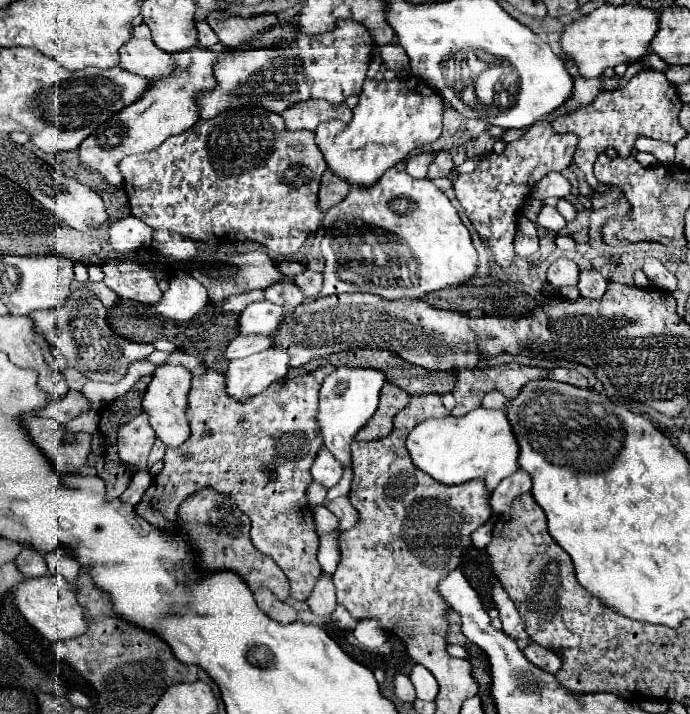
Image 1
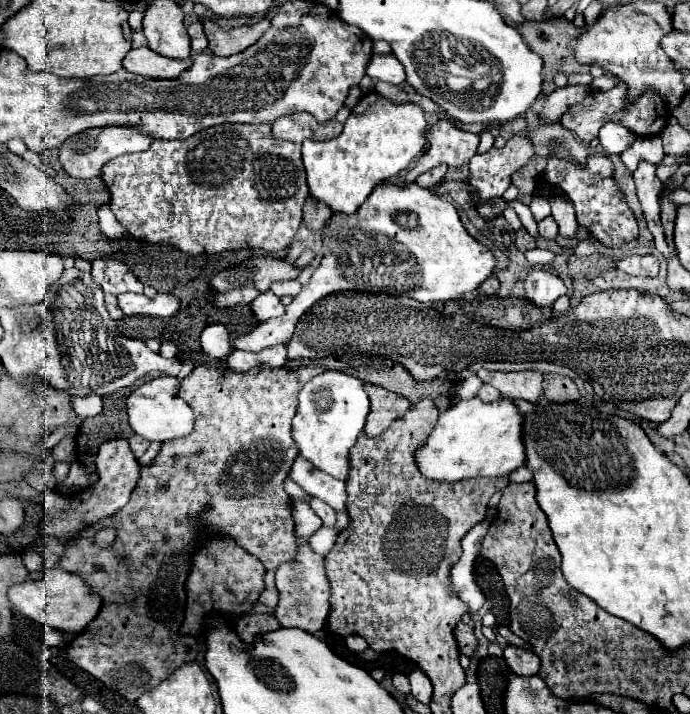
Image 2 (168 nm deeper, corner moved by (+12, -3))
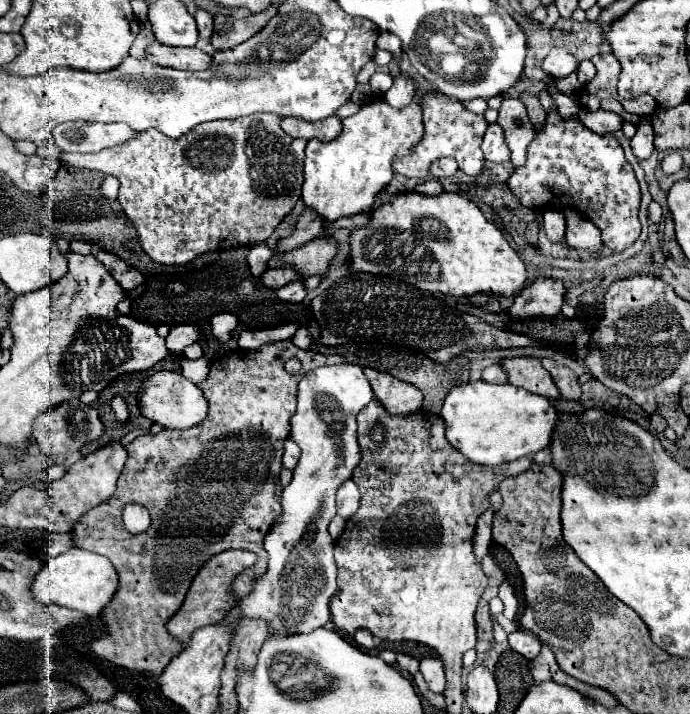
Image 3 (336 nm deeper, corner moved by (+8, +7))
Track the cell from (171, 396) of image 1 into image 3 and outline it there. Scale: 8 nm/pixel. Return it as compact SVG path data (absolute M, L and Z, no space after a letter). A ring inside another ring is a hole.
M158 371L150 375L146 381L146 389L140 395L140 413L148 417L152 423L158 423L166 429L188 429L204 421L208 413L208 403L202 391L192 381L188 381L182 373Z

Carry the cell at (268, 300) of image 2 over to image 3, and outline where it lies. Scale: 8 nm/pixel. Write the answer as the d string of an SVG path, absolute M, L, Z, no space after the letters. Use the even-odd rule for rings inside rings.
M300 281L288 283L284 287L278 287L278 289L274 289L274 293L284 303L300 303L306 297L306 291L304 291L304 287L302 287Z

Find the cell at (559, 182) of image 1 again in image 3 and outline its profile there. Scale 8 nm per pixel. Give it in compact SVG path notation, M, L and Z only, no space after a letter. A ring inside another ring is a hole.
M574 209L564 211L564 215L566 215L566 243L570 247L592 249L592 251L600 249L602 245L600 231L596 229L596 225L592 225L592 221L582 217Z

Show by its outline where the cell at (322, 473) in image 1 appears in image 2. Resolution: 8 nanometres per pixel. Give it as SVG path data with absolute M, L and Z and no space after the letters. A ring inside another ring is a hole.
M302 457L294 459L288 477L292 481L296 481L308 495L326 501L334 511L346 511L348 493L346 493L344 481L338 481L338 479L314 469L312 463L304 461Z

